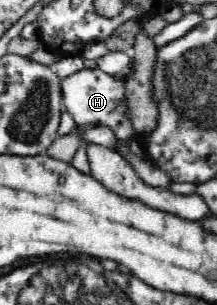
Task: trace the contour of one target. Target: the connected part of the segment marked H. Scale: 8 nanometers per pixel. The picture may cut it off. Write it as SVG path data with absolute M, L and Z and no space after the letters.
M82 69L62 80L65 93L65 106L77 125L105 127L120 140L128 140L137 135L131 122L132 108L129 103L129 91L125 79L118 79L110 74L94 69Z

